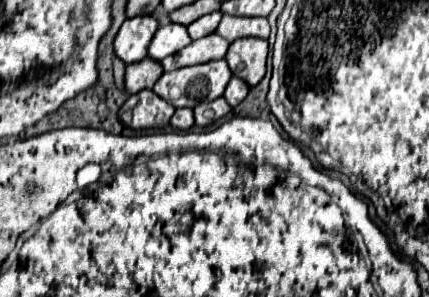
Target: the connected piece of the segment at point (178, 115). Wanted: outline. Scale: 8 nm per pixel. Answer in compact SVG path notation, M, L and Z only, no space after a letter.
M177 108L173 118L171 118L171 126L177 130L189 130L193 126L193 110L191 108Z

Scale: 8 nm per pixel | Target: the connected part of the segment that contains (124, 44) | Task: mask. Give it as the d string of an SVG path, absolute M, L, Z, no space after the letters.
M137 16L125 20L113 42L115 56L121 58L125 64L143 60L147 56L147 46L155 30L157 30L157 20L153 16L141 16L141 18Z

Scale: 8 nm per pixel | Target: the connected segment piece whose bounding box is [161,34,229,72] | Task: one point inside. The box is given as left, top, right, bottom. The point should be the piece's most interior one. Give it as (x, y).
(211, 47)

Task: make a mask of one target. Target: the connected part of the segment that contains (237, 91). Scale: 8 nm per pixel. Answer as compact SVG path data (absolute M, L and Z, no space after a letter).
M231 78L231 82L229 82L227 88L225 88L223 98L229 102L231 108L235 108L235 106L247 96L247 92L249 92L249 86L247 86L243 80L239 80L239 78Z

